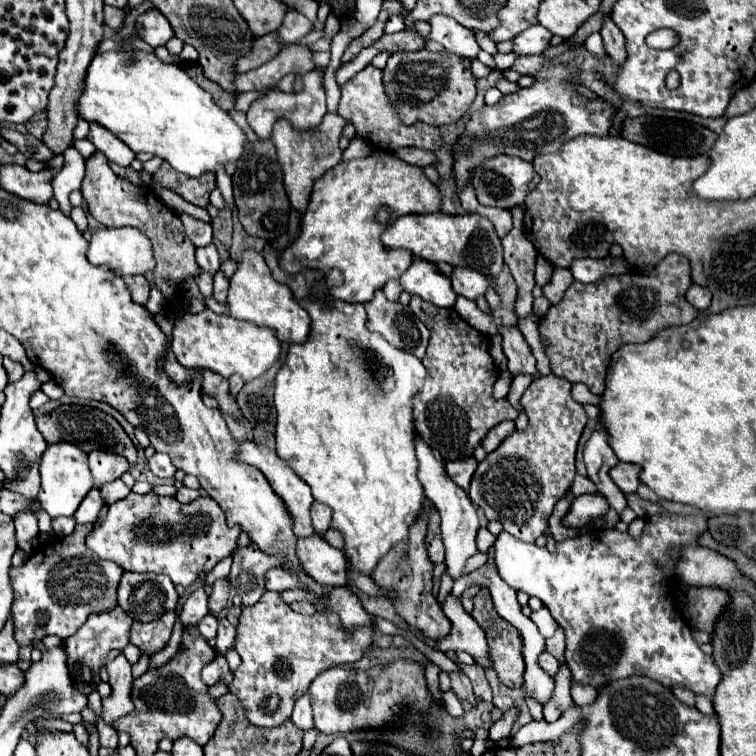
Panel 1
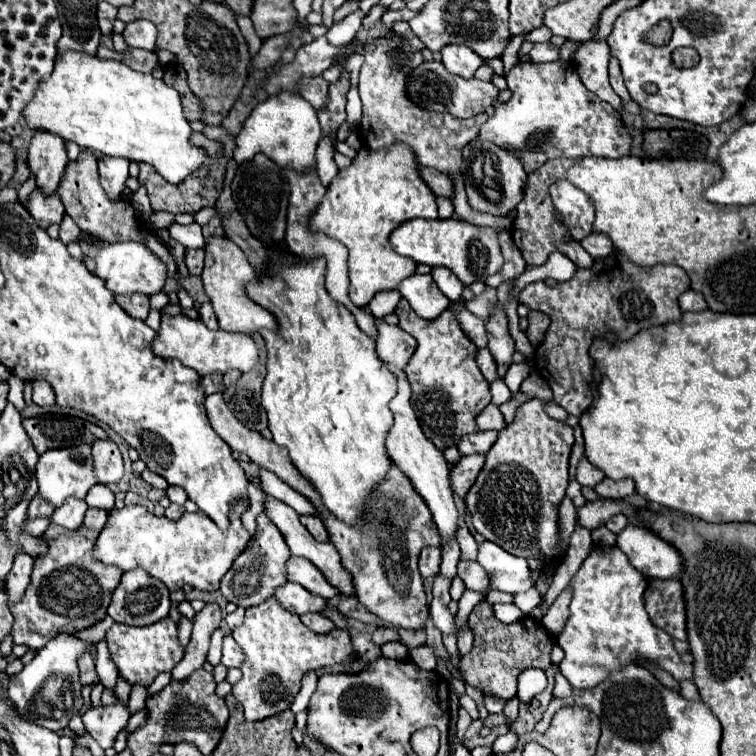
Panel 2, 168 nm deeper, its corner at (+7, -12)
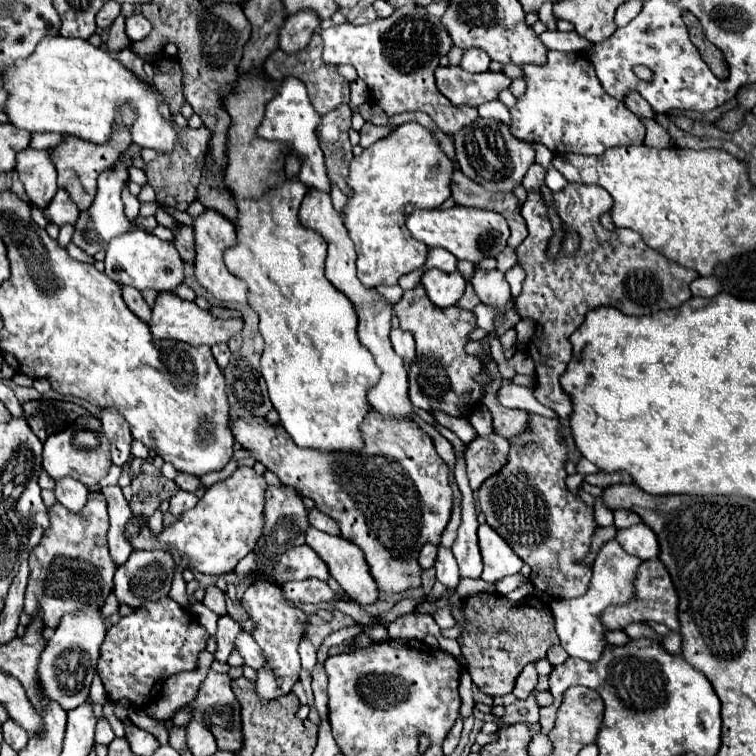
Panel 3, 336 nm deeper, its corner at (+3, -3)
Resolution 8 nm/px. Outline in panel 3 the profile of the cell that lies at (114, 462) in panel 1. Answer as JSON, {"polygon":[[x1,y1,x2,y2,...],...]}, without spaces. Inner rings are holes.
{"polygon":[[101,409,101,423,103,431,111,443,111,457,115,465,125,465,125,461,131,455,131,431,129,423,121,417,119,411,115,409]]}

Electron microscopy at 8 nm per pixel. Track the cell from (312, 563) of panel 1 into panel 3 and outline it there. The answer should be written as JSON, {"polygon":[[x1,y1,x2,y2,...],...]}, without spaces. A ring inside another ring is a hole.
{"polygon":[[299,545,285,551,279,557,277,565,273,567,273,573,269,573,269,581,273,585,281,585,293,579,311,579,311,577,327,581,329,571,325,561,309,545]]}

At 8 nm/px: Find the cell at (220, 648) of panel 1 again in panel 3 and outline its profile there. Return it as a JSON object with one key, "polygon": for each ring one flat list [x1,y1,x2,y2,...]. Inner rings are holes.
{"polygon":[[243,631,243,633,237,637,235,645,239,647,239,651,241,651,243,659,245,659,245,665,249,665,249,667,253,667,253,669,261,669,261,667,267,663,265,657,263,657,261,647,255,643,253,637,249,637,249,633]]}

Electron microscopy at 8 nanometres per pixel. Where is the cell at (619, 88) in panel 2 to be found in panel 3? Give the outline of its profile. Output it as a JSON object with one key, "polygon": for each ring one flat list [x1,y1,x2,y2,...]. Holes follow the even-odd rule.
{"polygon":[[633,91,625,97,625,105,641,119,655,119,655,111,649,107,649,103,641,95,635,95]]}

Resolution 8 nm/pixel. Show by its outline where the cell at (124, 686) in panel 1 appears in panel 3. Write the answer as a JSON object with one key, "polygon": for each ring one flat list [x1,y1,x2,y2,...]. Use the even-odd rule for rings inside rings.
{"polygon":[[101,719,101,721,97,723,97,729,95,729,95,745,109,745,113,739,115,739,115,735,113,735,113,731,111,731,109,721]]}

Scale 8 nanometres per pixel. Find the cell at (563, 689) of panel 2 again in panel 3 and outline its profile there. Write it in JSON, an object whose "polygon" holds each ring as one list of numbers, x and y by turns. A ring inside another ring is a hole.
{"polygon":[[553,647,553,649,549,649,547,651,547,659,549,659,549,663,555,667,555,665,561,665,561,663,565,663,567,661,567,651,565,649,561,649,561,647]]}

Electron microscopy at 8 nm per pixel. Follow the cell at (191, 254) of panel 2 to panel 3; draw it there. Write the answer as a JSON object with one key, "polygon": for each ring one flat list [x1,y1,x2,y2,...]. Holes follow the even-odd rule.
{"polygon":[[179,225,179,227,175,227,173,235,175,235,173,245,175,245,175,249,179,251,181,259,183,259,185,263,193,263,193,259,195,259,195,249,193,249,193,229,191,229,189,225]]}

